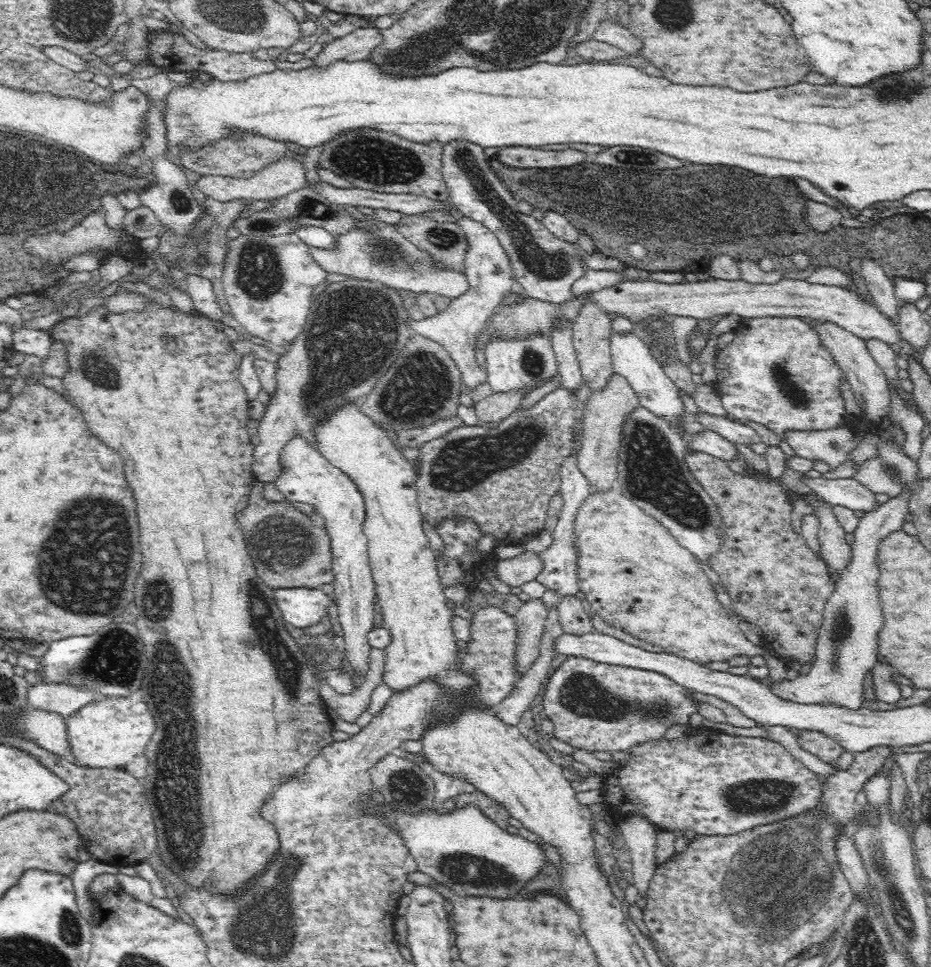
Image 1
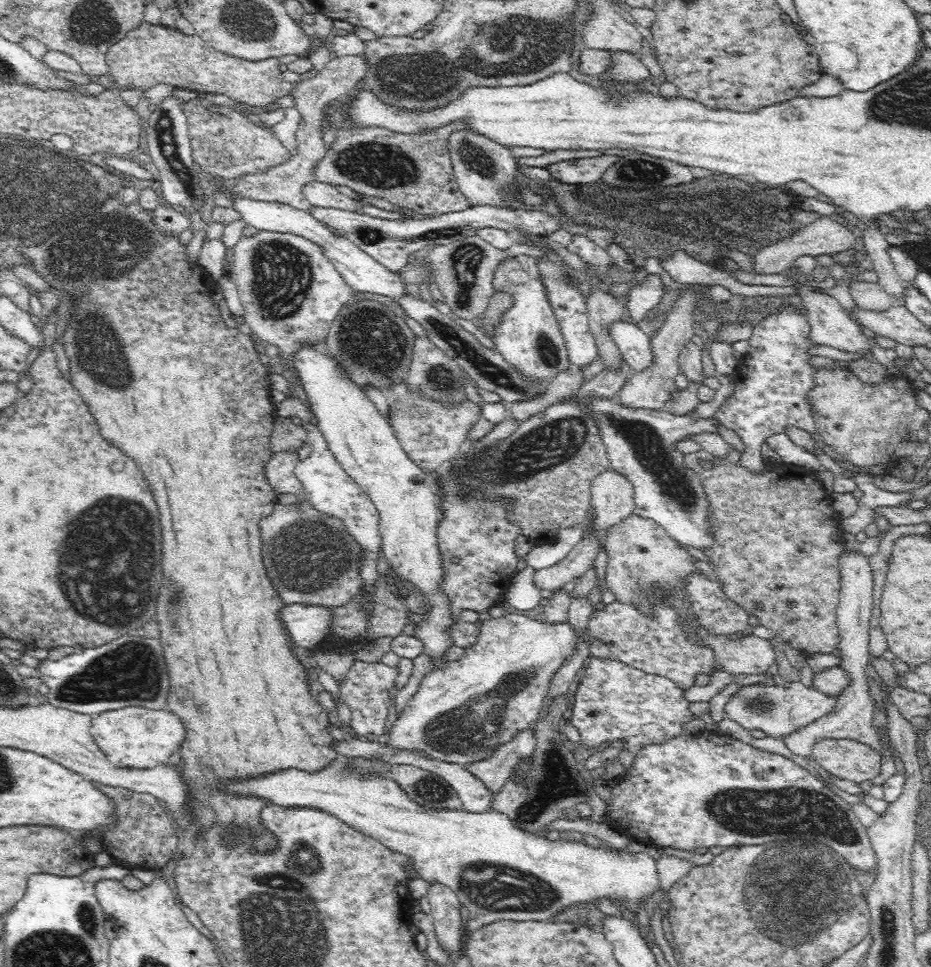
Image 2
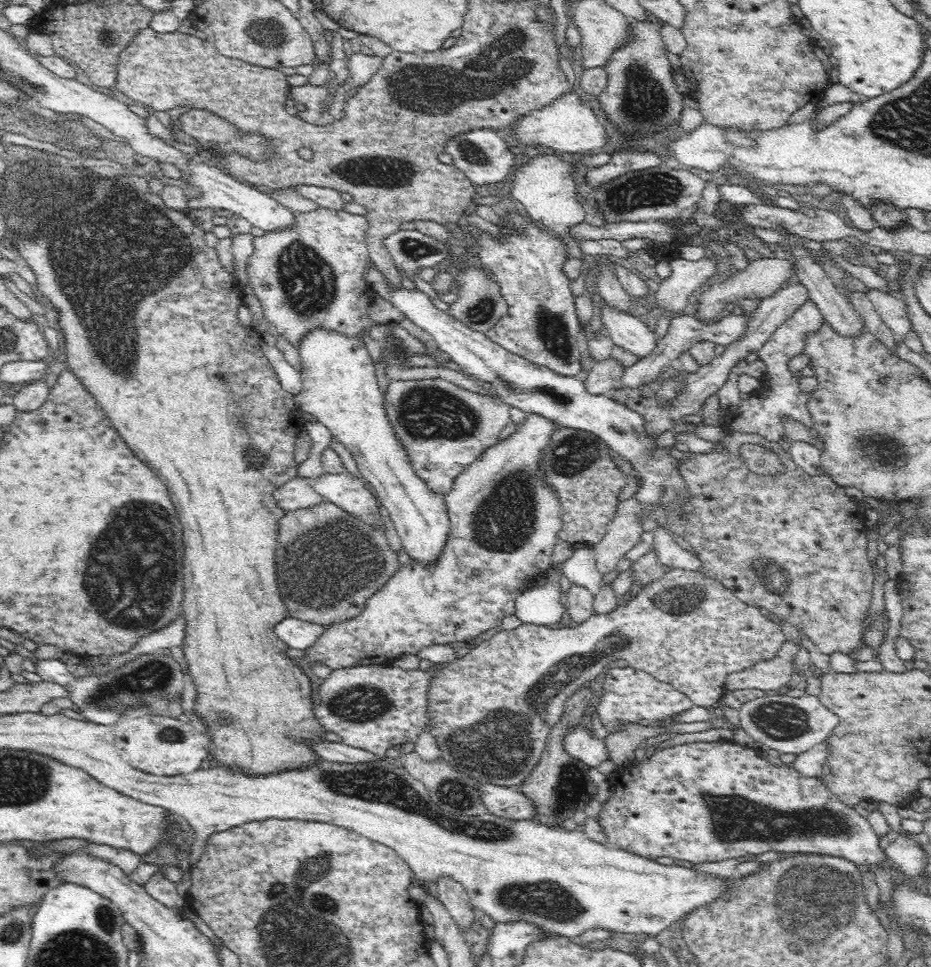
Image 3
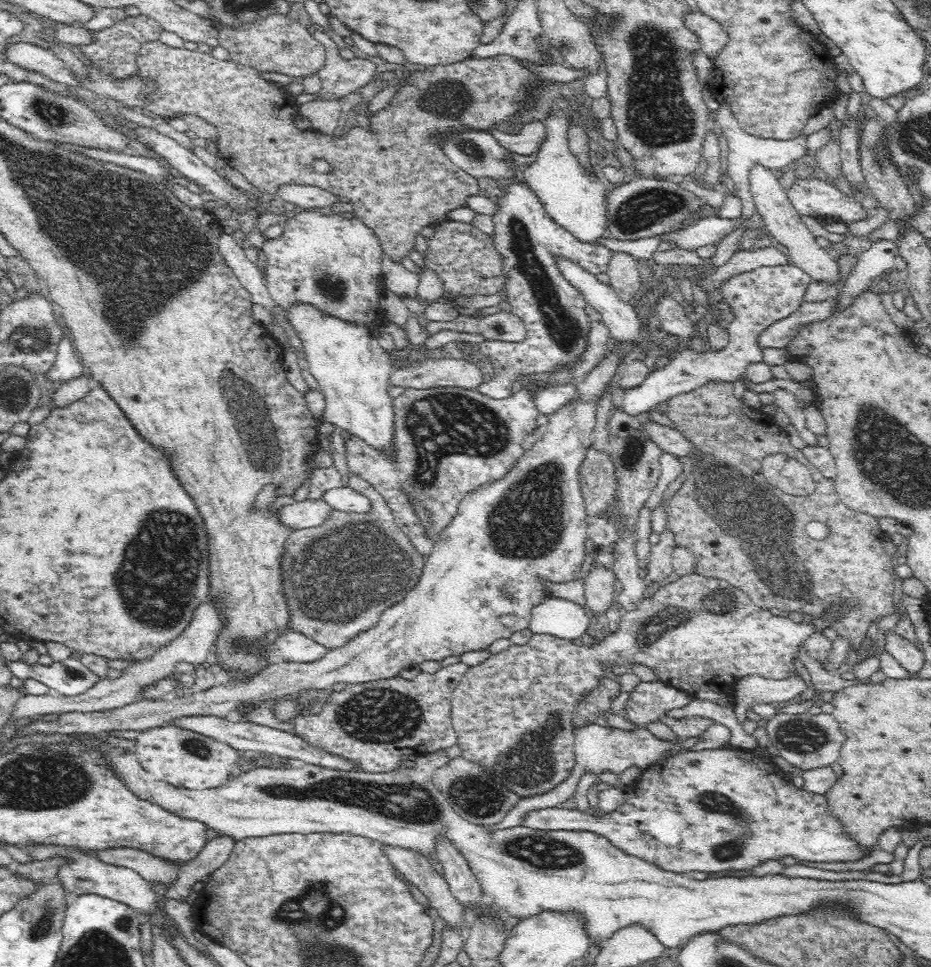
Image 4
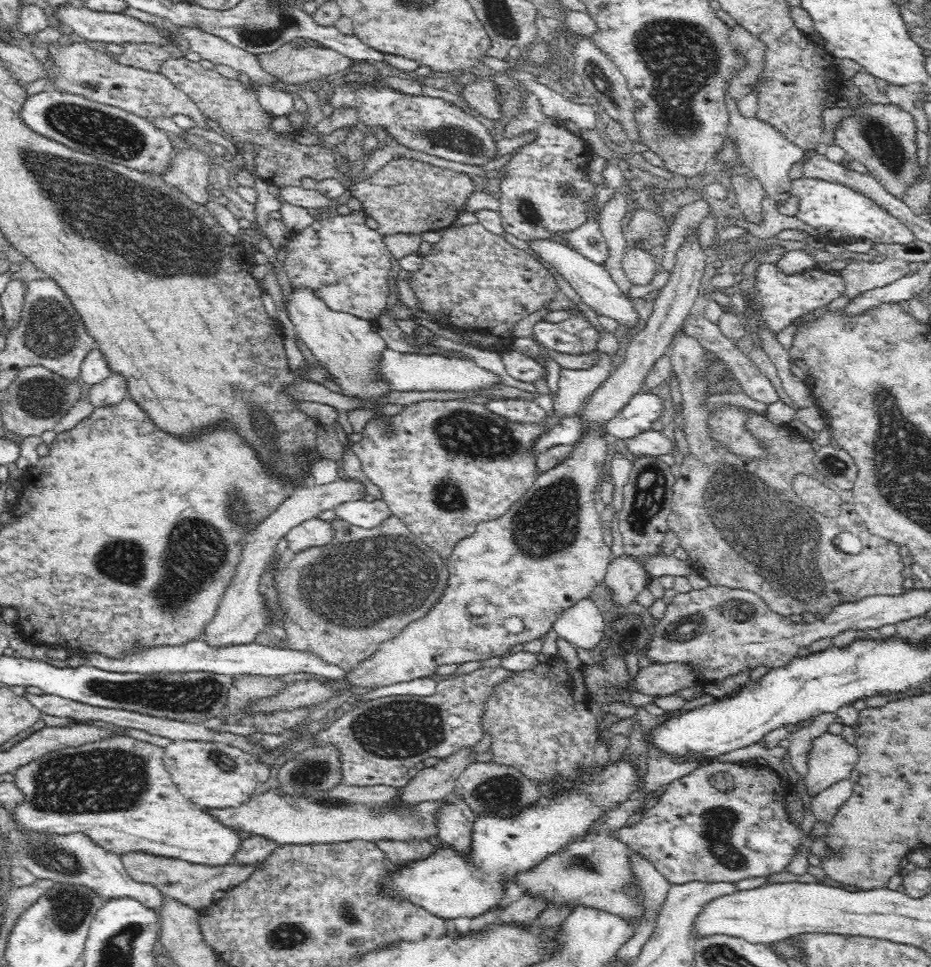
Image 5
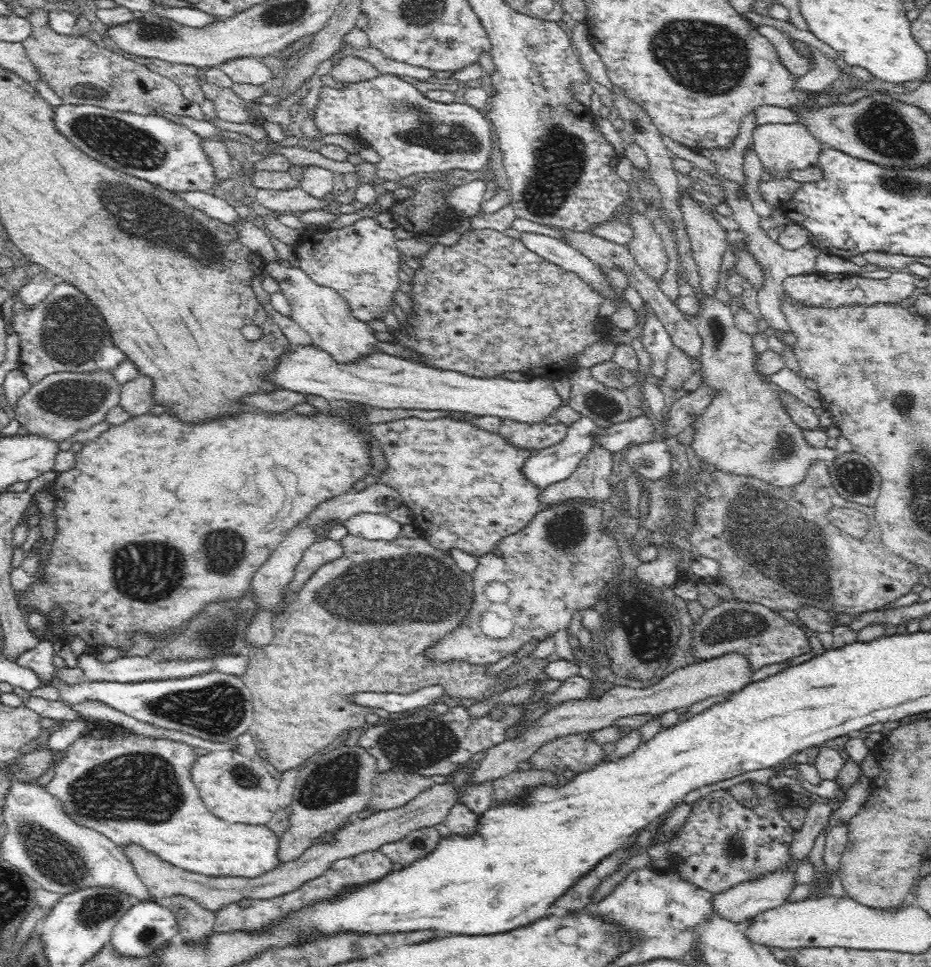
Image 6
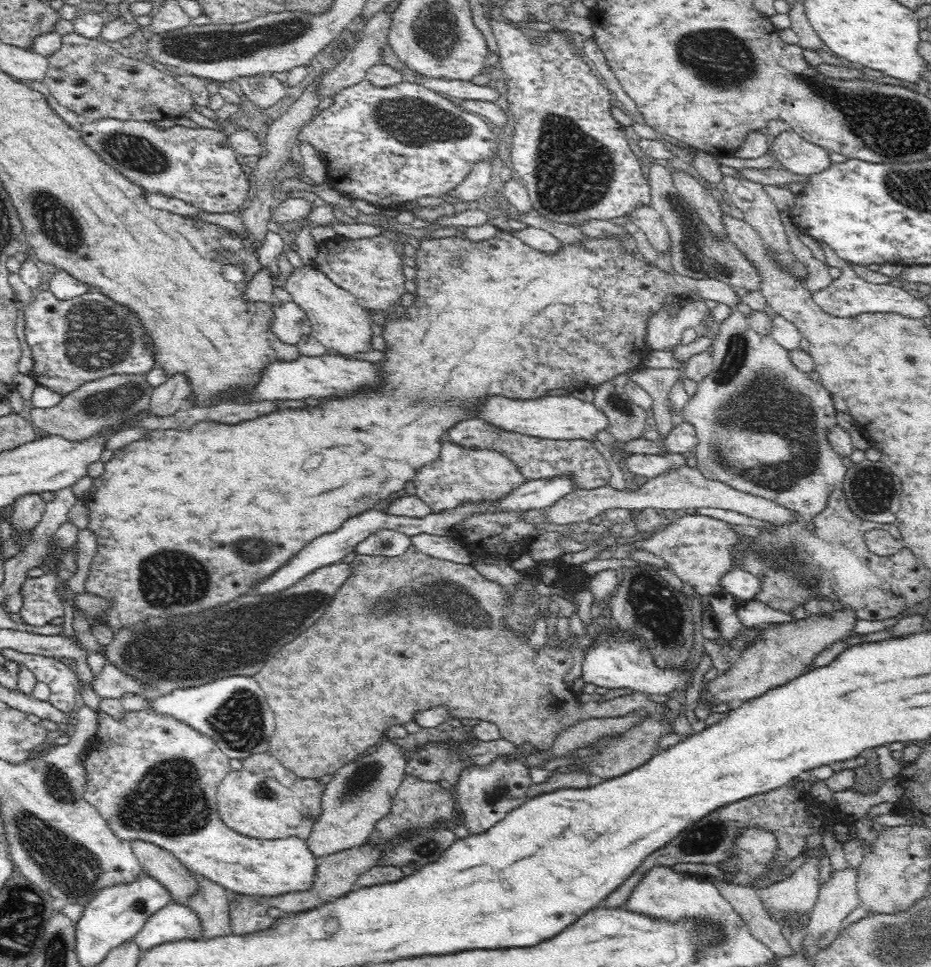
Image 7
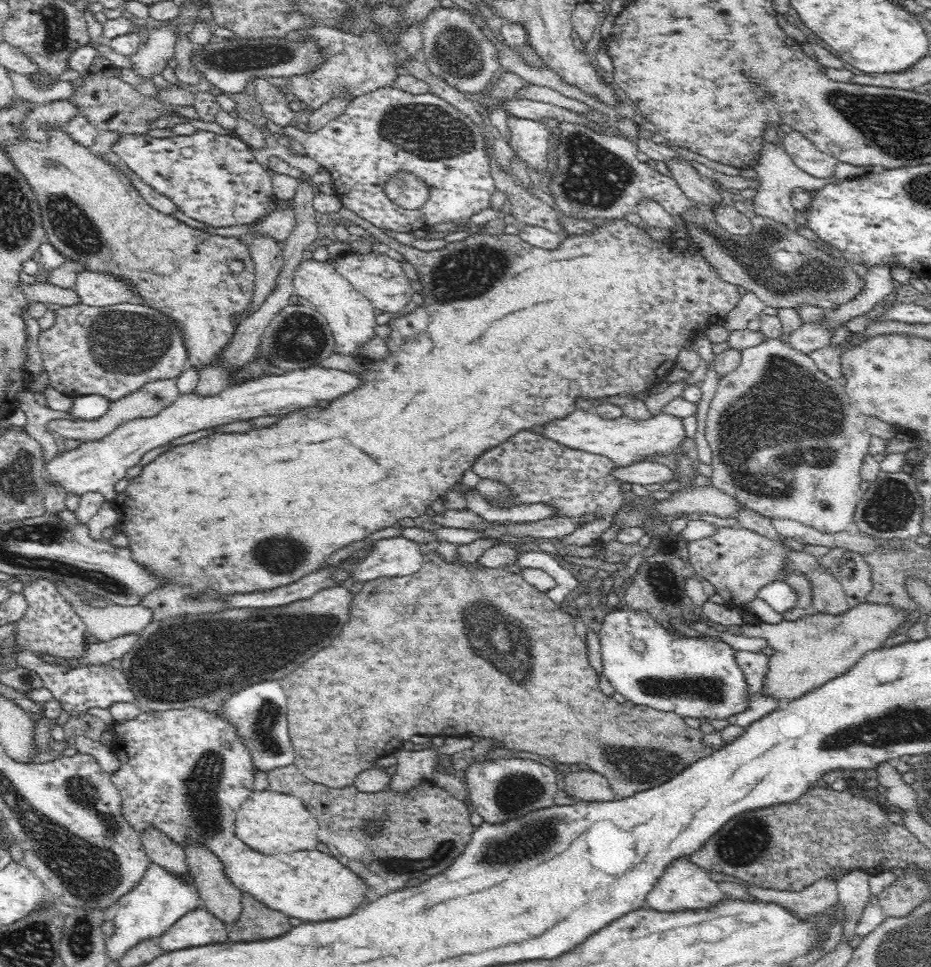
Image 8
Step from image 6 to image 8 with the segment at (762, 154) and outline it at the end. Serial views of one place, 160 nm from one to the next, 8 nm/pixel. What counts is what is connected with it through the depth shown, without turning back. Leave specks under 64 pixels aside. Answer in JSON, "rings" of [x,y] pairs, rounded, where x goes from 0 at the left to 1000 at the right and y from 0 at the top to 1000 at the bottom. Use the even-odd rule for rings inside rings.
{"rings":[[[847,134],[839,146],[849,166],[866,180],[879,184],[896,182],[902,166],[876,154],[863,139]]]}

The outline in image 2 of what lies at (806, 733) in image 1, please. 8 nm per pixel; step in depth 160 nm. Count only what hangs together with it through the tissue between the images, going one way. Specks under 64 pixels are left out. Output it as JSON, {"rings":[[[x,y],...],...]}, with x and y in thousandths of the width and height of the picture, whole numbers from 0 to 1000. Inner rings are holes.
{"rings":[[[912,763],[881,765],[872,774],[871,784],[893,801],[924,813],[939,807],[947,792],[947,780]]]}

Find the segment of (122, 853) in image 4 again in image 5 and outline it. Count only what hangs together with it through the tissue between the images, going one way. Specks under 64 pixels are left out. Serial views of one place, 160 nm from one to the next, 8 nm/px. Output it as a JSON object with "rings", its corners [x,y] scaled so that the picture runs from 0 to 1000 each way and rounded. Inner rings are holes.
{"rings":[[[136,881],[128,884],[135,902],[146,911],[165,915],[177,928],[183,928],[204,939],[219,939],[229,933],[230,922],[243,920],[267,905],[265,895],[220,895],[189,886],[158,881]]]}

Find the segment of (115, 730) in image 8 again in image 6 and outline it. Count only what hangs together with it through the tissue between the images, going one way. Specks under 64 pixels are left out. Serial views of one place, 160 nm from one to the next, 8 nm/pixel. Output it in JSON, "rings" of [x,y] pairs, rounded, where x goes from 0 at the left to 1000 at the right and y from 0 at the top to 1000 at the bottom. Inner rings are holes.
{"rings":[[[118,757],[103,763],[93,759],[75,769],[62,792],[58,792],[58,802],[44,814],[66,831],[77,850],[101,857],[129,877],[147,873],[179,892],[223,906],[272,907],[295,897],[301,892],[295,886],[298,863],[290,856],[276,852],[246,852],[220,837],[202,801],[211,782],[208,772],[180,763]]]}

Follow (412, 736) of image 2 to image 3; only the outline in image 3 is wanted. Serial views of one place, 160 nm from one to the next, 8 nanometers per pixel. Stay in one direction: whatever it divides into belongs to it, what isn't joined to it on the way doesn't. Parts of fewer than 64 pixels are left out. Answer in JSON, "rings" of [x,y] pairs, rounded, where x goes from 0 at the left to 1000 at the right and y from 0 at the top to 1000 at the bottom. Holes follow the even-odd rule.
{"rings":[[[723,588],[721,592],[715,592],[709,598],[706,598],[701,603],[690,608],[685,615],[682,615],[673,625],[668,625],[660,629],[657,633],[652,633],[647,636],[634,636],[625,644],[614,643],[610,637],[606,637],[605,641],[597,646],[580,647],[578,645],[566,645],[561,643],[559,647],[550,649],[550,651],[535,651],[531,654],[526,660],[518,662],[512,668],[504,672],[498,672],[495,679],[483,684],[477,690],[472,691],[472,694],[466,697],[461,710],[459,711],[459,723],[456,736],[462,743],[462,751],[459,752],[460,757],[466,761],[470,776],[473,776],[473,785],[479,788],[481,792],[485,792],[492,799],[502,804],[505,813],[509,816],[513,815],[513,807],[518,809],[526,809],[526,811],[535,811],[535,813],[548,814],[554,816],[559,813],[565,802],[569,800],[571,791],[578,786],[582,776],[586,772],[586,761],[590,755],[595,750],[600,750],[606,730],[610,722],[623,711],[638,706],[639,702],[654,689],[660,687],[662,683],[672,683],[672,687],[686,694],[692,694],[705,703],[716,705],[724,711],[734,716],[747,730],[756,730],[757,732],[769,732],[772,728],[772,721],[780,714],[779,701],[780,698],[802,690],[807,684],[812,681],[824,681],[829,678],[835,670],[844,662],[841,651],[836,645],[816,634],[814,628],[802,626],[795,622],[793,617],[784,609],[778,607],[776,603],[753,594],[751,590],[737,590],[733,588]],[[533,735],[548,736],[548,745],[556,745],[556,753],[548,754],[544,743],[533,743]]]}

